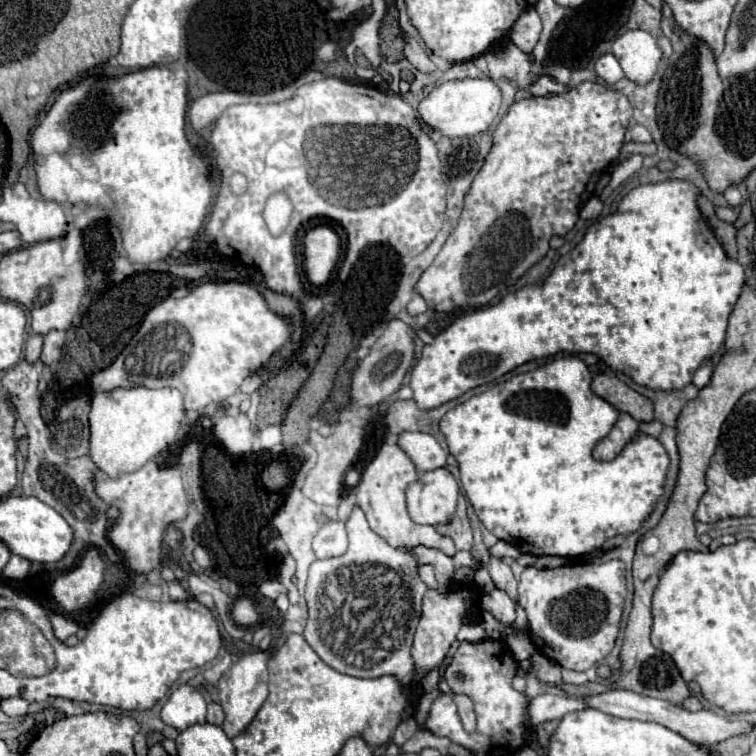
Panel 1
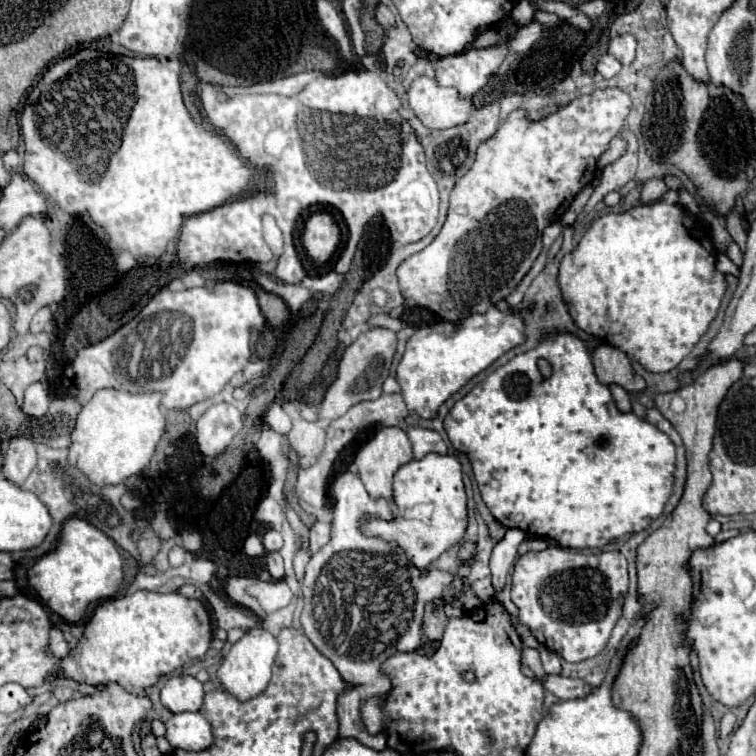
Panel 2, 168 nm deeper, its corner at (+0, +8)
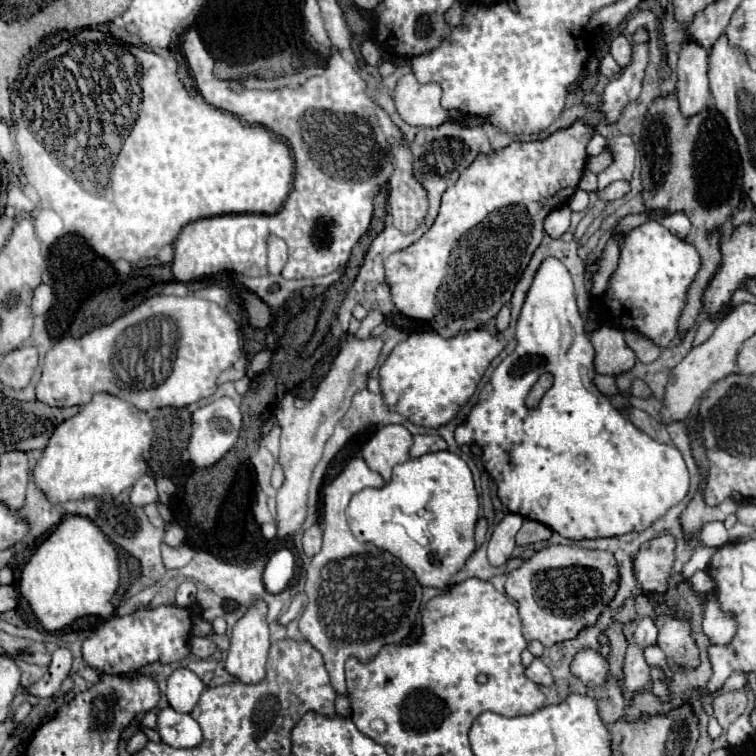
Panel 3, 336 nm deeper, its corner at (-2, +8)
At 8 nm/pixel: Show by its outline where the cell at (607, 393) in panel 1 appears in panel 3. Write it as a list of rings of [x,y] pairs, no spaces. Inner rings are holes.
[[[604,323],[590,335],[594,345],[594,371],[602,375],[618,375],[622,371],[630,371],[636,363],[634,351],[626,345],[624,333],[610,323]]]

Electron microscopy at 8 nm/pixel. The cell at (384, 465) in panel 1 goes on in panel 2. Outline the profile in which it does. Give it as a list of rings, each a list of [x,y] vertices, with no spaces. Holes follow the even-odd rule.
[[[382,427],[372,441],[368,441],[356,455],[354,465],[358,469],[358,475],[366,487],[366,491],[370,491],[370,495],[374,495],[374,499],[390,499],[392,503],[392,477],[394,471],[398,471],[398,467],[410,463],[412,459],[412,443],[408,439],[408,435],[398,429],[398,427]]]

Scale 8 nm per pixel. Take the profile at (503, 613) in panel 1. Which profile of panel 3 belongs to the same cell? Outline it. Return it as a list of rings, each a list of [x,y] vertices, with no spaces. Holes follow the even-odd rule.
[[[506,513],[506,517],[494,527],[494,533],[488,541],[487,548],[487,557],[492,565],[502,565],[510,557],[512,549],[516,547],[514,537],[522,527],[522,521],[524,521],[522,515]]]

